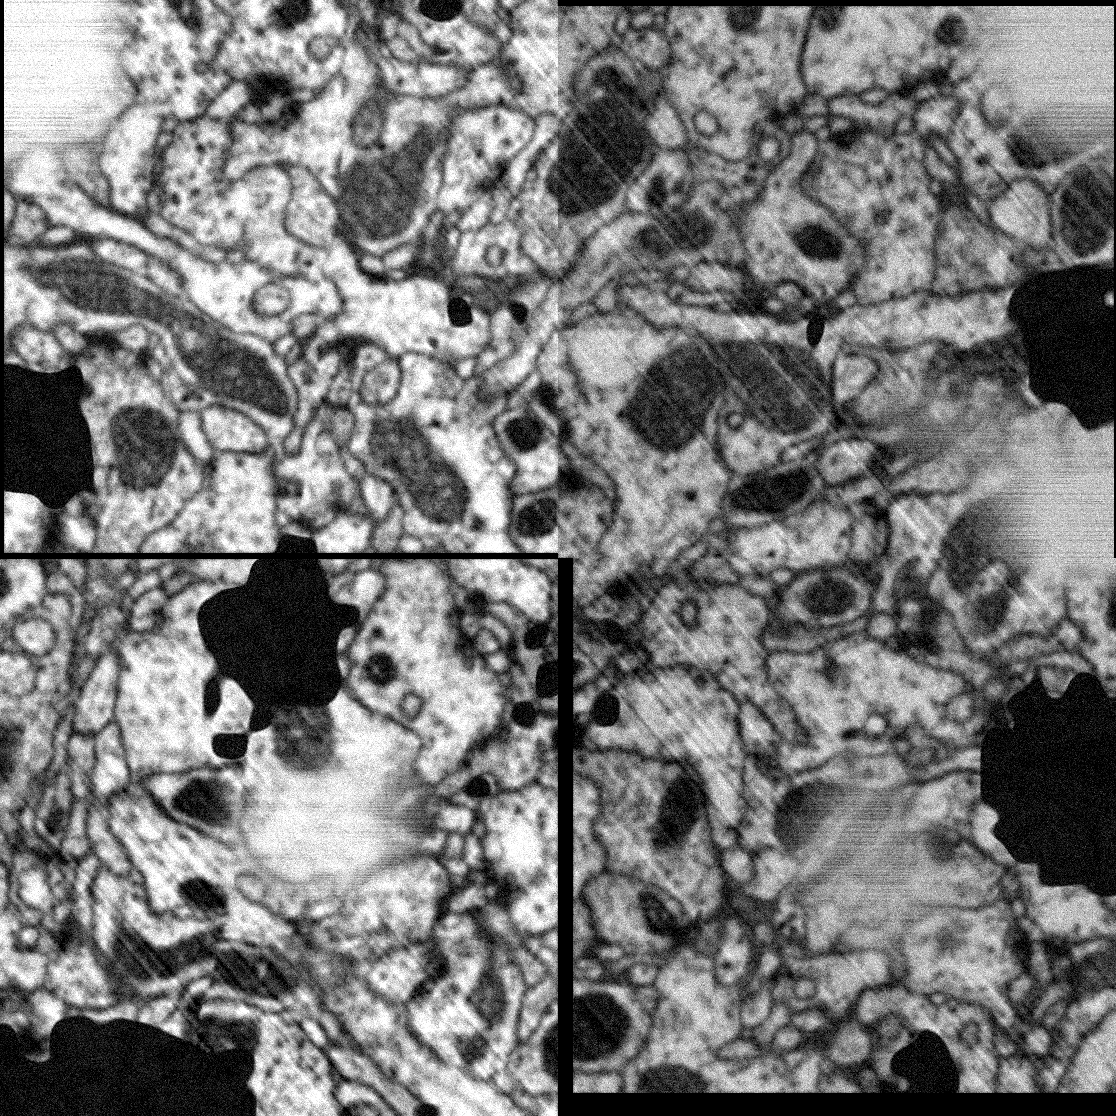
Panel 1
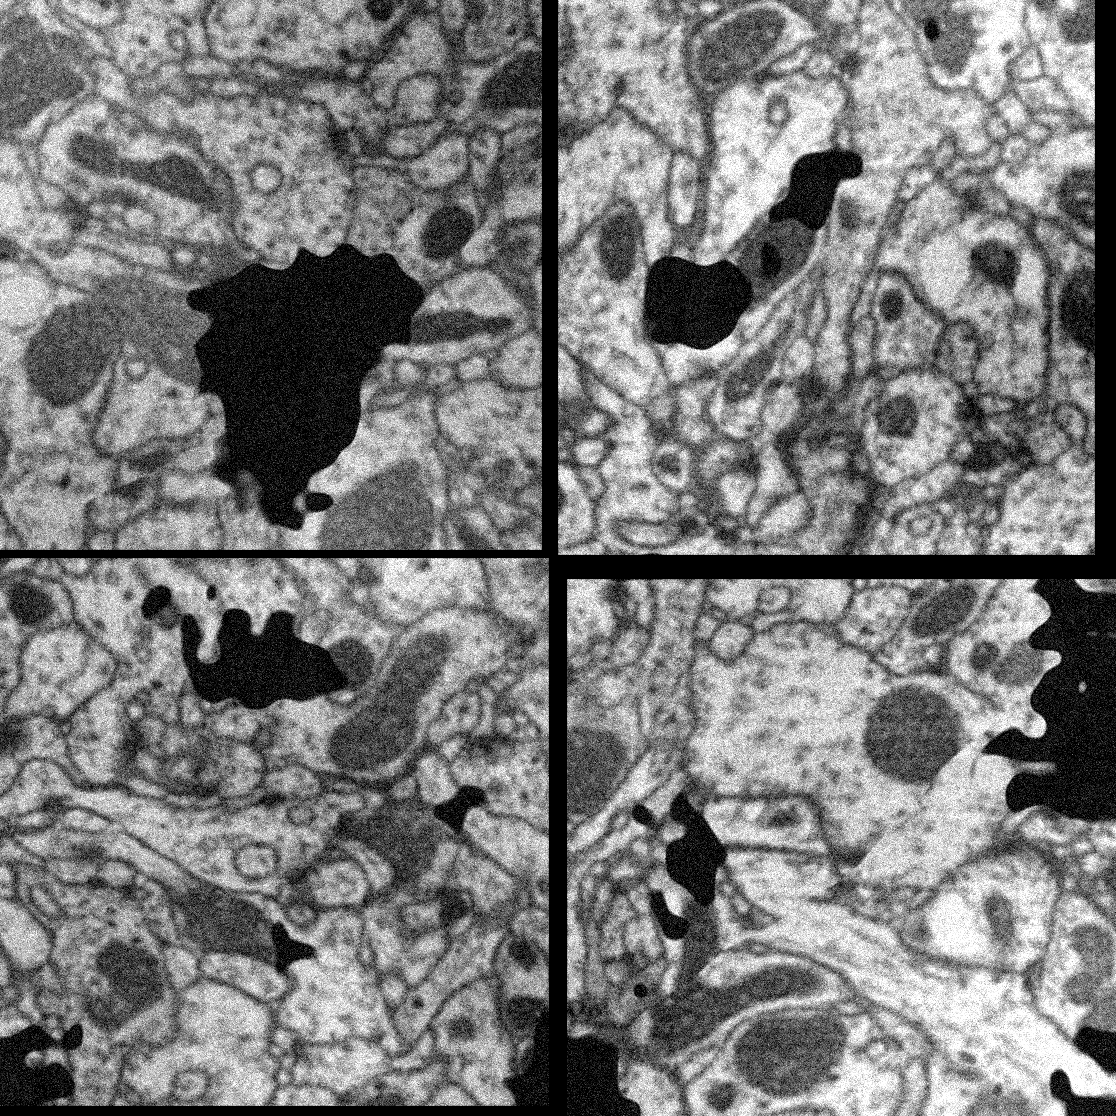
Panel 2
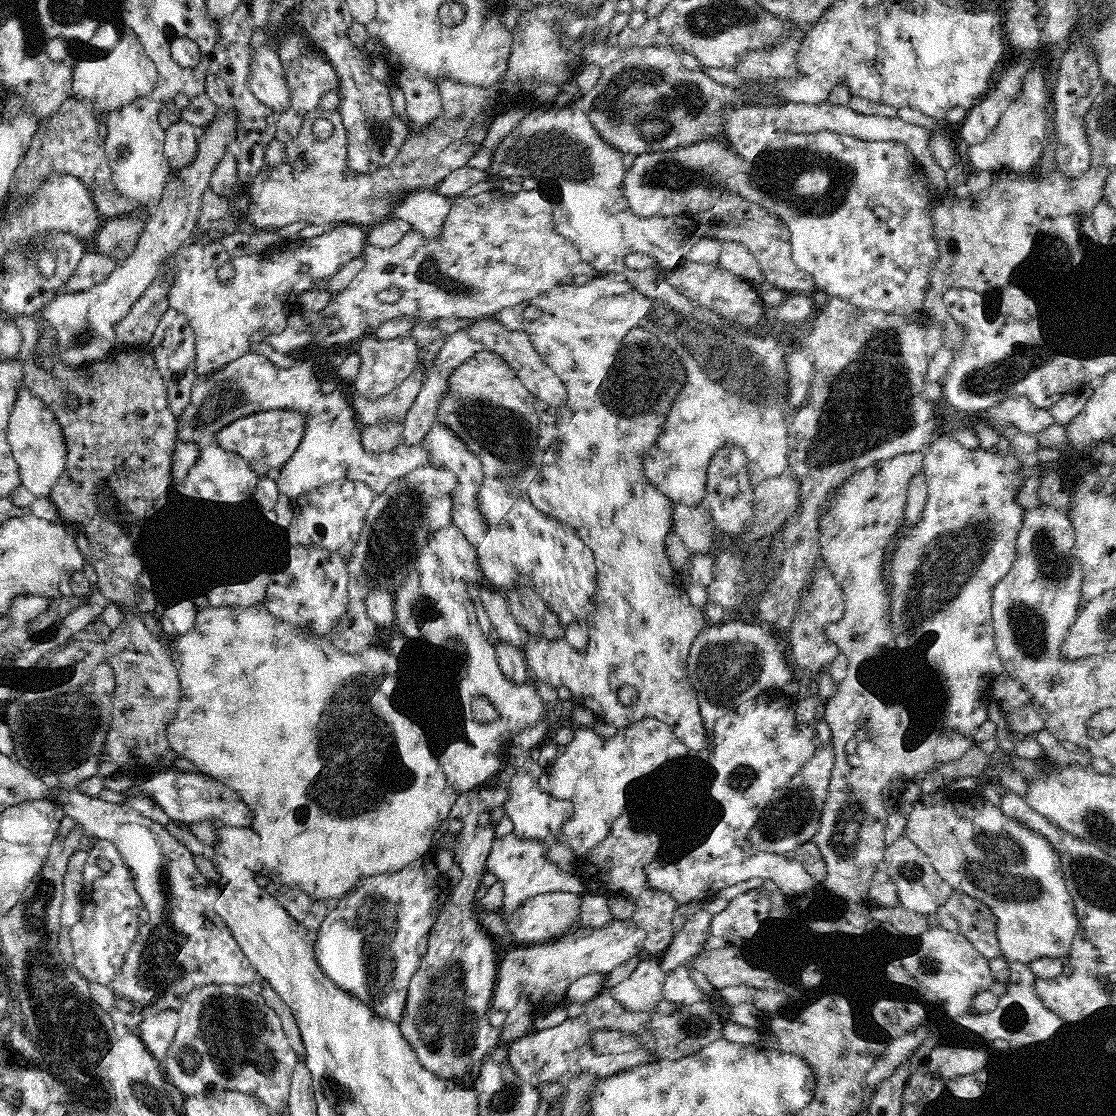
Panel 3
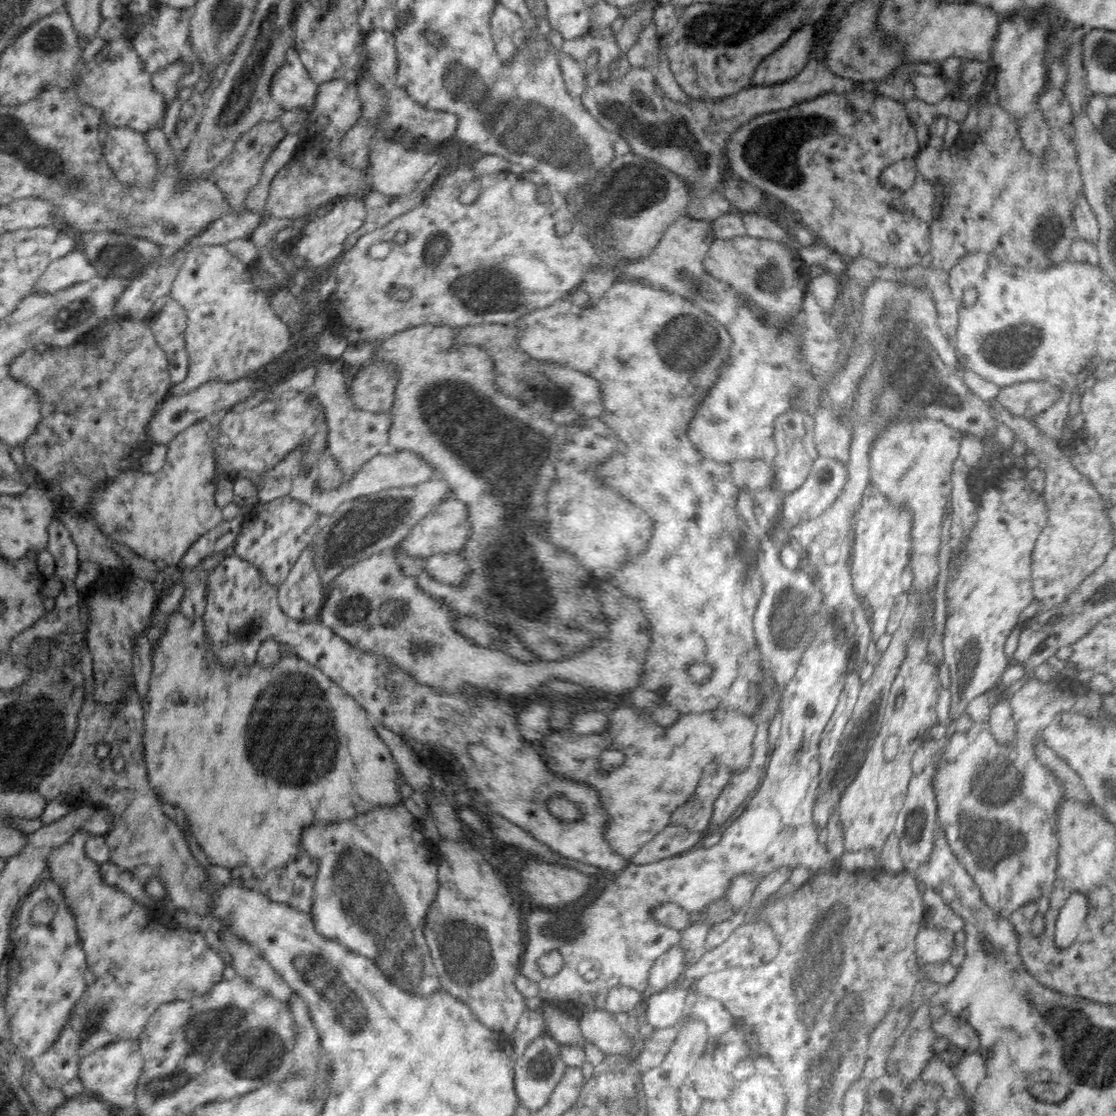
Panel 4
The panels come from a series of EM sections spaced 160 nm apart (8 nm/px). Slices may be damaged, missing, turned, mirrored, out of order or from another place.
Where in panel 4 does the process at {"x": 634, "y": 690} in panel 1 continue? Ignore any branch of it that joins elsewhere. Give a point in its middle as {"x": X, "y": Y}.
{"x": 658, "y": 781}

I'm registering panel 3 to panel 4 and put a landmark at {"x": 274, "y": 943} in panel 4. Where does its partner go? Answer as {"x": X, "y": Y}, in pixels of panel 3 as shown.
{"x": 283, "y": 956}

